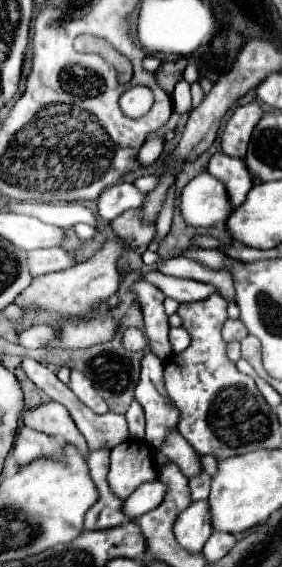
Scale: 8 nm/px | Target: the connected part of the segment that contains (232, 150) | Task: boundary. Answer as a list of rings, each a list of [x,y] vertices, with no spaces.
[[[252,100],[250,104],[244,104],[244,106],[238,106],[220,134],[222,152],[228,156],[244,158],[248,138],[256,126],[256,122],[262,118],[262,114],[264,114],[264,110],[262,110],[258,100]]]

